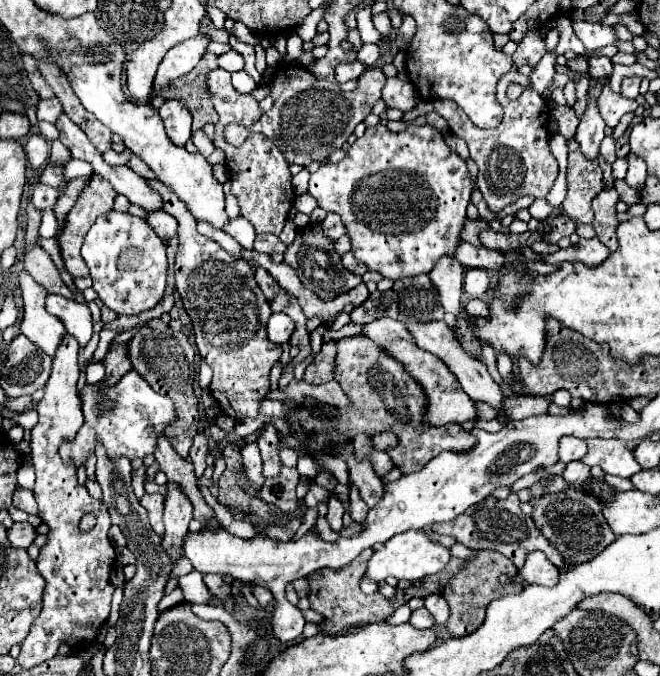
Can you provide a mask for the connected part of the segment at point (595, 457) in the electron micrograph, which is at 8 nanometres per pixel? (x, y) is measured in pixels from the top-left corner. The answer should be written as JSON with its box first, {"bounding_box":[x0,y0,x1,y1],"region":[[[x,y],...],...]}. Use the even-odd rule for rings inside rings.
{"bounding_box":[582,439,642,477],"region":[[[588,439],[588,455],[582,461],[590,467],[602,467],[608,475],[620,477],[632,477],[642,471],[632,455],[632,449],[618,439]]]}

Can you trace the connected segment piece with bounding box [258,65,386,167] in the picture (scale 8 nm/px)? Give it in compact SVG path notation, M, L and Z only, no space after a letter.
M280 65L276 69L278 73L270 83L270 95L276 103L258 121L262 125L258 133L264 133L270 141L274 141L274 145L286 153L292 165L296 163L302 167L322 161L332 151L340 149L354 133L354 127L366 119L374 103L382 97L382 87L386 83L380 69L368 69L358 77L358 89L346 93L338 89L338 83L316 79L300 65Z

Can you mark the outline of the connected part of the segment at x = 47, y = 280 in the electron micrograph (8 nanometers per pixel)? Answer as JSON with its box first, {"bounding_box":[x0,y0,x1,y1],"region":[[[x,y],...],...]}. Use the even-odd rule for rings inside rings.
{"bounding_box":[24,247,74,299],"region":[[[32,247],[24,251],[24,269],[28,275],[34,277],[36,283],[40,283],[48,293],[58,293],[64,295],[66,299],[74,299],[72,291],[64,285],[64,281],[60,279],[58,269],[54,267],[50,255],[42,249],[42,247]]]}

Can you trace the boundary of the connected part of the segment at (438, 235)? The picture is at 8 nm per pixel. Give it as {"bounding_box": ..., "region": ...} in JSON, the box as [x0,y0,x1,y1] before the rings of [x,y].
{"bounding_box":[308,125,472,281],"region":[[[376,125],[368,127],[366,133],[354,141],[342,161],[322,165],[312,173],[308,193],[318,201],[318,207],[342,217],[352,239],[352,253],[358,261],[370,271],[398,281],[402,277],[430,273],[440,257],[454,253],[464,227],[472,181],[466,161],[444,143],[444,137],[434,127],[408,125],[404,131],[392,133],[384,125]]]}

